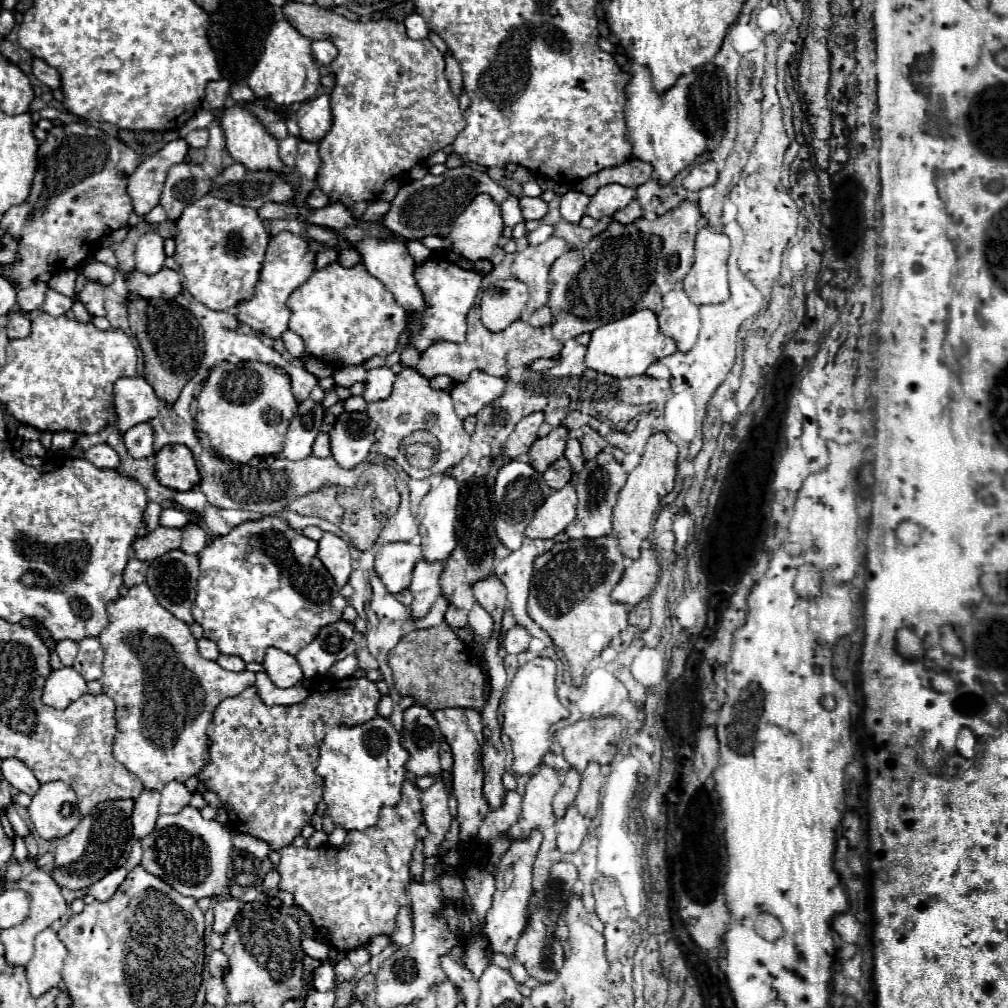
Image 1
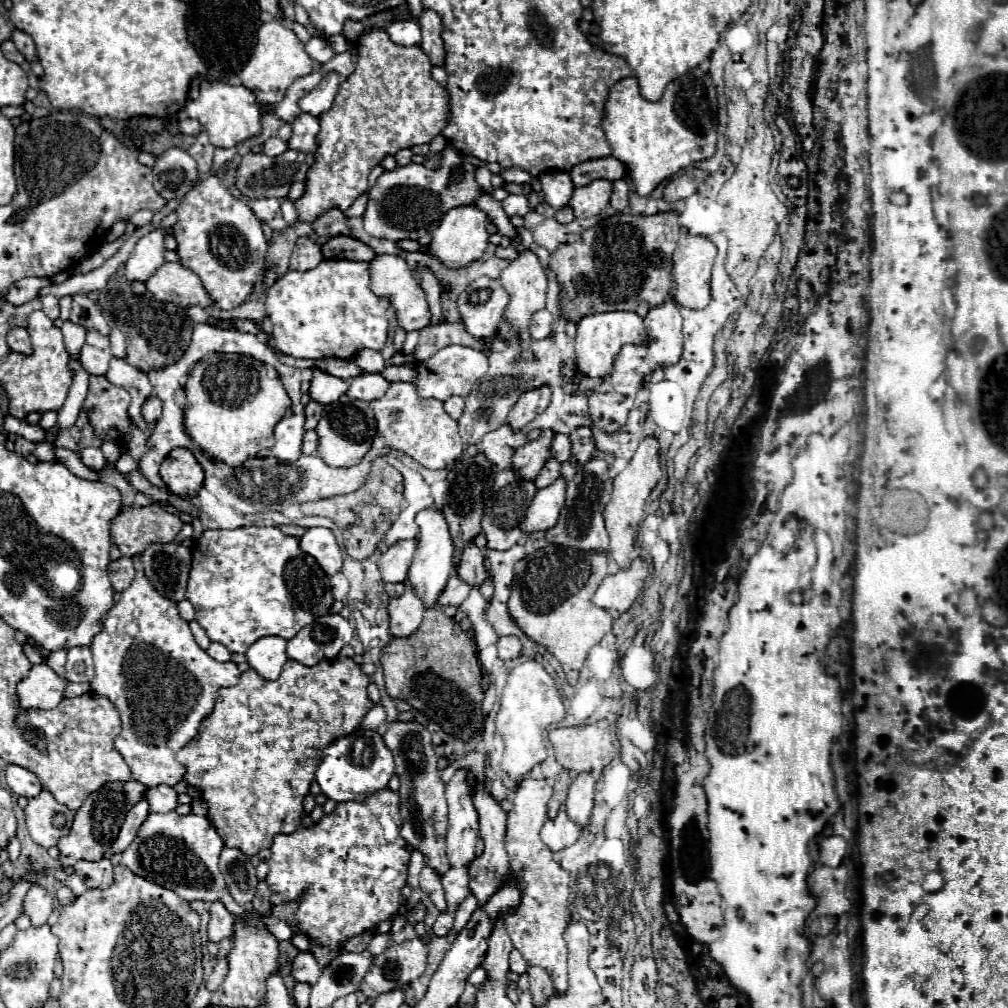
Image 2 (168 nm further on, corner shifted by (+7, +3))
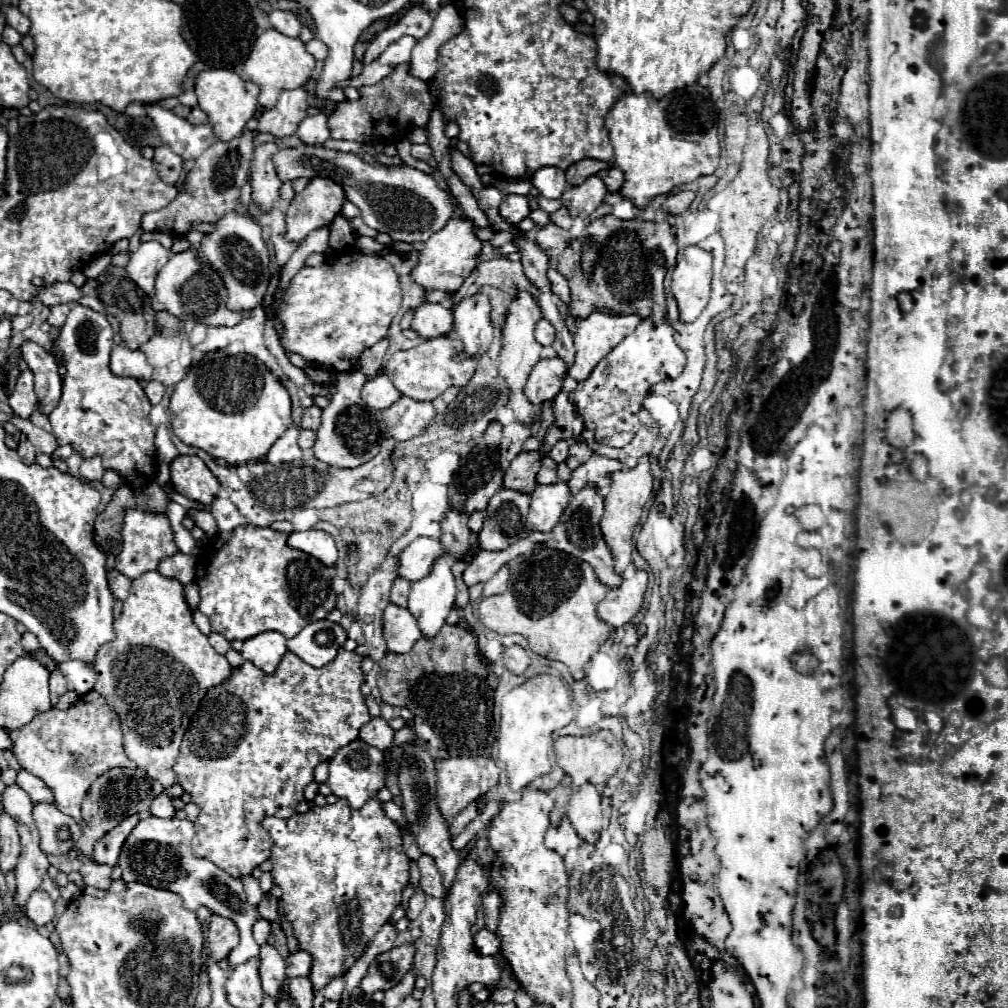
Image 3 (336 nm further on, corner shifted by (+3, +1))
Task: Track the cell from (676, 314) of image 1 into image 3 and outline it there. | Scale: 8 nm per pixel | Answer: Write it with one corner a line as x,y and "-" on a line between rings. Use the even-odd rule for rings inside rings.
645,318
633,334
615,346
593,370
593,374
571,394
583,422
593,430
597,442
621,448
631,442
639,430
639,410
649,388
665,378
677,378
685,368
685,352
673,338
673,326
665,318
653,322

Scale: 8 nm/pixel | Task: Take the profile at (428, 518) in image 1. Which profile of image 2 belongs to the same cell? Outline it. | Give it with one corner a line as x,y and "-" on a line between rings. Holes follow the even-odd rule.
423,510
417,514
417,524
421,528
421,534
417,538
417,552
413,558
413,564
409,568
409,584
413,586
415,594
423,600
425,608
437,608
437,598
445,590
449,576
453,574
453,542
449,536
449,528
445,524
445,518
439,510

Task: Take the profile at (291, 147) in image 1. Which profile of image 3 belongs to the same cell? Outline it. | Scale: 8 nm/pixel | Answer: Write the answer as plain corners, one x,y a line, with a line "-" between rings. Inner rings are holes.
265,142
255,146
255,154
251,160
251,184
253,184
253,200
259,204
261,210
271,210
281,204
279,188
281,180
277,178
277,172
273,168
273,154
277,152
275,142

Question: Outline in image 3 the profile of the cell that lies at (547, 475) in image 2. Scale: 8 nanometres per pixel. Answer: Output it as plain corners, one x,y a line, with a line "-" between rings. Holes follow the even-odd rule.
549,456
543,458
541,470
537,474
537,482
539,484
555,484
557,482
557,464

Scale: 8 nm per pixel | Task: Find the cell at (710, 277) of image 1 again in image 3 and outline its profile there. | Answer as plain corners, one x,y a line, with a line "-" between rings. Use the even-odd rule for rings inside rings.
687,246
677,256
677,266
671,276
671,292
677,300
683,322
693,322
701,316
709,302
713,256
699,246

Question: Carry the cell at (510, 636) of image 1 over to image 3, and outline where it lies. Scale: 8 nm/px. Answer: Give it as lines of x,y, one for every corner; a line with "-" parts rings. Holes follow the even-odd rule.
515,644
515,646
505,648
503,662
505,662
505,666
507,666
513,674
523,674
523,672
527,670
527,666
529,666
529,656
527,656
525,648
521,648
521,646

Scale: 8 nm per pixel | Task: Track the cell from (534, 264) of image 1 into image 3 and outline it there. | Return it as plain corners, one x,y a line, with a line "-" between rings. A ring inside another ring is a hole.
519,290
517,296
513,298
509,310
507,310
507,320
505,320
505,328
503,328
503,348
501,348
501,356
499,356
499,374
505,378
507,386
511,388
511,398
509,398
509,408
515,412
515,418
523,424
529,424
533,420
535,412
535,404
531,404
525,394
523,394
523,386
529,378
531,368
539,362
541,358
541,350
543,346
535,340
533,330
535,324
543,318
541,308
537,304
537,300
527,292
527,290

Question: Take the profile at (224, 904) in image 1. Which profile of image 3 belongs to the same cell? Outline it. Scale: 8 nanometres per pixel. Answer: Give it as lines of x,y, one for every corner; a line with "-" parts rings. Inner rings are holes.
219,914
211,916
209,934
207,934
207,948
211,956
219,962
227,958
227,954
239,944
239,930
233,920
223,918

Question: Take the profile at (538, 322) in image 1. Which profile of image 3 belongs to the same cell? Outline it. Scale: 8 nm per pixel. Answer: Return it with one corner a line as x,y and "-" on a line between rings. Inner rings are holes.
543,318
543,320
535,326
535,338
537,338
537,342
543,344
543,346
551,346
551,344
553,344
553,340
555,340
555,330
553,330
553,326
551,326
549,320

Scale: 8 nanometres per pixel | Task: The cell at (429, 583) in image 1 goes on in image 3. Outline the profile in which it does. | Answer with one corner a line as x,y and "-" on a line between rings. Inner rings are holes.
389,604
385,608
383,636
387,640
389,652
405,654
421,638
421,630
417,626
417,618
413,618
413,614
409,614
407,608
401,608
397,604

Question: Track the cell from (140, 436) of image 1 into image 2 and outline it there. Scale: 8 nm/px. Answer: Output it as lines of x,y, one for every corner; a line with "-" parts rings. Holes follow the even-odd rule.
155,394
149,396
147,402
143,404
143,418
149,428
153,428
157,424
157,418
161,418
161,400

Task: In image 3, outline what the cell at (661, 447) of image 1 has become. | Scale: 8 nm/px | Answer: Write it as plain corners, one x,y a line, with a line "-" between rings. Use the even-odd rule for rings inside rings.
643,456
635,468
621,470
621,472
613,474
609,494
605,496
605,514
601,518
601,532
605,536
607,546
613,552
617,574
623,574
623,570
631,564
633,532
635,532
635,526
643,514
643,506
651,496
653,496
653,474
651,474
649,456

